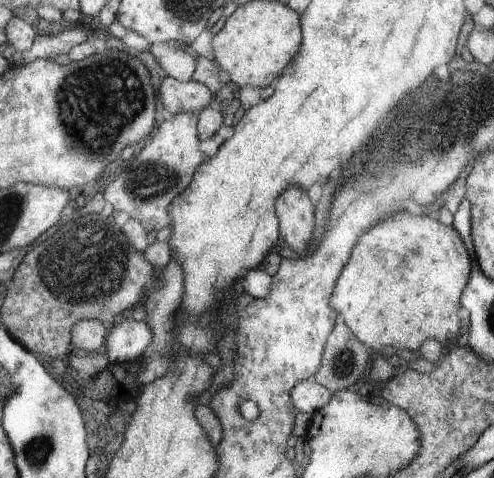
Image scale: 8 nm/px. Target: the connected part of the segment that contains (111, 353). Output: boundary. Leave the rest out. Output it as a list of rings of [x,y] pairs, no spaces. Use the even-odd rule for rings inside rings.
[[[125,320],[113,325],[105,339],[105,356],[109,365],[133,363],[149,344],[151,332],[143,321]]]

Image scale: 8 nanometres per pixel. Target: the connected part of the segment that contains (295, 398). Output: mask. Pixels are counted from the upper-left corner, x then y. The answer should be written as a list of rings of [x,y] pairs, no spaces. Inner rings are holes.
[[[311,378],[302,380],[291,390],[292,403],[296,405],[296,409],[310,415],[324,407],[331,396],[330,389],[326,389]]]

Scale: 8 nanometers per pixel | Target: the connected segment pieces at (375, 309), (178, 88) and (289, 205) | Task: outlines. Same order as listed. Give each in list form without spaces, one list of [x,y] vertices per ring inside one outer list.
[[[399,211],[359,234],[335,282],[330,306],[356,337],[377,353],[384,346],[418,350],[425,339],[435,339],[439,344],[444,344],[451,342],[459,330],[459,294],[470,272],[470,256],[456,229],[427,217],[427,213],[413,215]]]
[[[165,76],[157,86],[160,105],[173,115],[183,111],[199,112],[203,107],[213,106],[213,96],[207,86],[193,79],[178,81]]]
[[[288,186],[276,196],[277,216],[280,217],[282,244],[303,254],[313,230],[313,206],[306,190]]]

